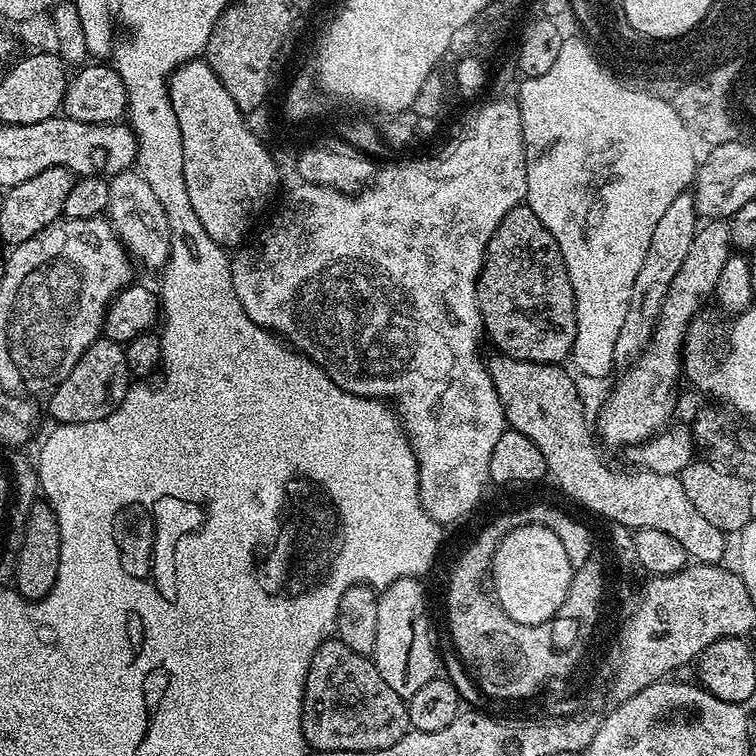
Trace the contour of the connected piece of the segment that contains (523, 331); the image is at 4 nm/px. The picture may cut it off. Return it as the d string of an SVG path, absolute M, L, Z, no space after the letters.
M527 206L512 209L498 235L488 241L485 268L476 283L478 310L497 353L539 364L560 364L572 355L576 299L562 250Z

